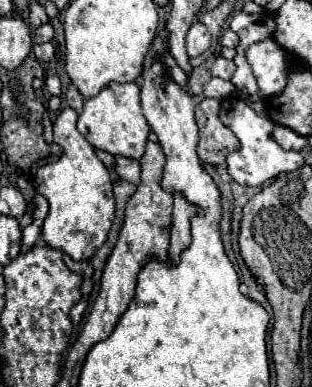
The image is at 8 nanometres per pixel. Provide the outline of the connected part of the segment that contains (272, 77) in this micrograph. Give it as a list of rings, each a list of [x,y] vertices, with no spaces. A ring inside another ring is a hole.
[[[263,39],[259,43],[253,43],[247,49],[245,57],[253,69],[263,99],[283,91],[283,85],[287,85],[291,61],[287,59],[287,53],[279,45],[275,45],[275,41]]]

